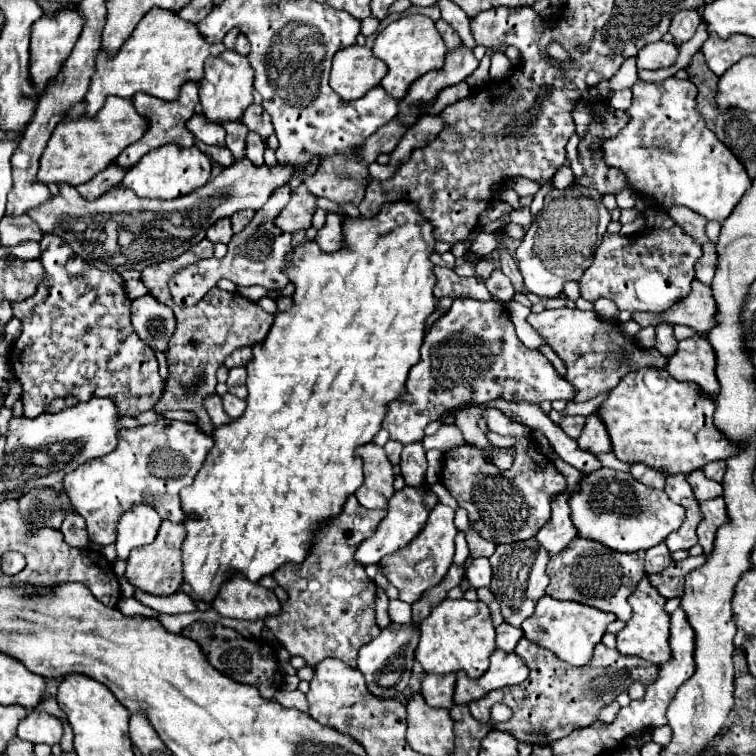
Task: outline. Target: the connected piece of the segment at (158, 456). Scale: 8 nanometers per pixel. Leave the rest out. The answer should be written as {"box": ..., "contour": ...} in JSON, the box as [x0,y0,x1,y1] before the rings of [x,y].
{"box":[64,418,214,546],"contour":[[[158,418],[154,424],[138,428],[122,428],[118,448],[102,458],[88,460],[64,478],[64,488],[76,508],[76,512],[88,524],[88,536],[102,546],[114,544],[116,526],[124,512],[134,504],[150,504],[156,512],[164,514],[162,520],[176,524],[184,522],[180,508],[180,490],[194,482],[194,476],[204,464],[206,454],[214,446],[210,434],[198,428],[198,424],[176,422]]]}

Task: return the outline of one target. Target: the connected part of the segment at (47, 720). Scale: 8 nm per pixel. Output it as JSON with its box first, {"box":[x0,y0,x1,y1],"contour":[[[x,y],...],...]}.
{"box":[18,710,62,746],"contour":[[[30,710],[22,718],[22,724],[18,724],[18,736],[32,744],[44,742],[52,746],[62,738],[62,722],[52,714]]]}

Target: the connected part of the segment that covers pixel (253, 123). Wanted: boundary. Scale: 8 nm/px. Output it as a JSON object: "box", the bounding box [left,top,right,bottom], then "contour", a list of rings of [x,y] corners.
{"box":[242,104,274,138],"contour":[[[250,104],[242,116],[242,120],[246,122],[246,126],[260,134],[262,138],[268,138],[272,132],[274,132],[274,126],[272,126],[272,120],[270,120],[270,114],[260,106],[260,104]]]}

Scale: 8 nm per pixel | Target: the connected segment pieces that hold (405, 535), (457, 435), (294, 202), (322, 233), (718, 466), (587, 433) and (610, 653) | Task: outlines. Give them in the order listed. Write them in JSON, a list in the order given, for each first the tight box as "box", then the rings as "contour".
[{"box":[354,486,438,566],"contour":[[[404,486],[400,492],[394,492],[394,496],[388,500],[386,516],[380,520],[376,532],[358,546],[354,558],[360,564],[368,566],[368,564],[378,564],[386,554],[392,554],[392,552],[404,548],[424,528],[424,524],[428,520],[428,514],[436,504],[438,504],[438,496],[426,486],[420,486],[420,488],[418,486],[416,488],[414,486]]]},{"box":[422,424,466,452],"contour":[[[444,424],[436,434],[426,436],[422,442],[424,442],[426,450],[436,448],[436,450],[442,450],[442,452],[448,452],[456,446],[466,444],[466,440],[464,440],[464,436],[462,436],[462,432],[456,424]]]},{"box":[276,184,316,234],"contour":[[[300,184],[296,190],[292,190],[292,198],[276,218],[276,226],[282,232],[290,234],[298,230],[308,230],[312,226],[312,216],[316,208],[316,196],[304,184]]]},{"box":[314,214,346,252],"contour":[[[328,214],[326,226],[318,230],[318,236],[314,240],[324,252],[336,252],[338,248],[344,248],[346,242],[342,242],[342,224],[336,214]]]},{"box":[702,460,726,482],"contour":[[[722,460],[710,462],[710,464],[706,464],[706,466],[702,468],[702,472],[704,472],[708,478],[712,478],[712,480],[722,482],[722,480],[724,480],[724,472],[726,472],[726,464],[724,464]]]},{"box":[578,414,612,454],"contour":[[[598,414],[586,418],[586,426],[582,430],[582,436],[578,438],[578,446],[592,454],[612,452],[610,436],[606,436],[606,426],[602,424],[602,420],[598,420]]]},{"box":[468,638,654,744],"contour":[[[526,638],[516,646],[516,654],[522,654],[524,662],[528,662],[528,680],[518,686],[490,692],[490,696],[484,696],[482,700],[472,700],[468,708],[476,720],[486,722],[494,704],[506,704],[512,710],[512,718],[502,726],[502,730],[510,732],[520,742],[554,744],[554,740],[594,722],[600,710],[614,702],[618,694],[626,692],[632,682],[640,682],[644,686],[654,682],[654,664],[648,664],[648,660],[638,656],[622,656],[618,650],[610,650],[604,644],[594,648],[594,658],[588,666],[568,666],[552,652],[542,650],[538,644],[530,644]]]}]

